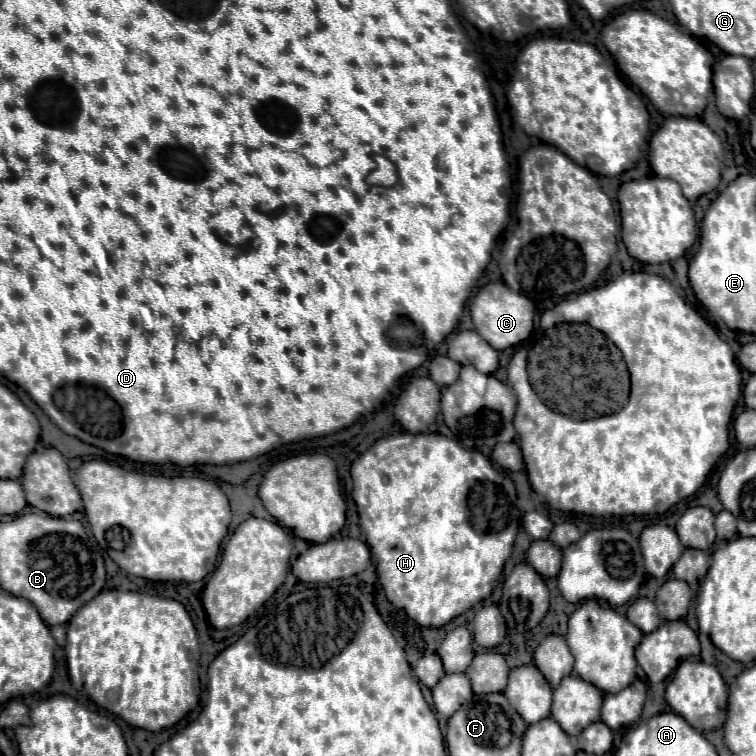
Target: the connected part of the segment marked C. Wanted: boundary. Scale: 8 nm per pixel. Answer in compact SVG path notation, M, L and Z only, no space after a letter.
M501 281L487 283L471 301L469 311L471 311L471 319L477 333L481 333L481 337L485 337L485 341L489 341L489 345L493 345L493 349L497 351L519 345L531 335L533 311L535 311L533 303L525 295L515 293Z

